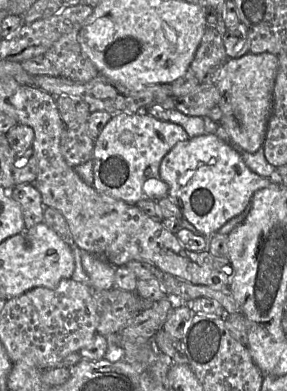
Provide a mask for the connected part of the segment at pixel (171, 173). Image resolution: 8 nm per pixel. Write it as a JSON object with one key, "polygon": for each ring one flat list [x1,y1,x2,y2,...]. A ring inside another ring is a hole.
{"polygon":[[203,134,176,143,162,159,159,175,168,185,168,197,179,208,182,217,203,236,217,233,228,220,240,215,245,210,256,191,271,186,270,179,250,170,239,151,231,143,221,140,214,134]]}

